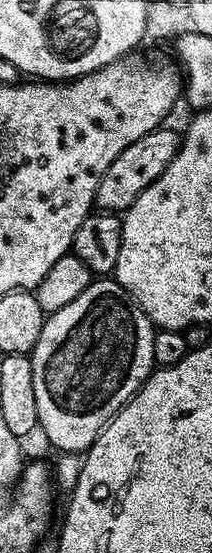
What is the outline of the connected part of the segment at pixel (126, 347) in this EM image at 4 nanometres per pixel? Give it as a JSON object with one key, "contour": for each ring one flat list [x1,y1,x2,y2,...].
{"contour":[[102,276,97,280,91,281,90,286,84,288,84,292,80,292,80,296,76,296,76,300,72,300,72,304,60,308,60,312,49,315,43,321,40,340,36,340,36,344,28,357,32,364,32,388,36,388,38,425,41,433,46,433,47,440,55,446,55,451,78,454,79,452,89,450,91,444,97,440,98,433,110,423,111,418,118,413,118,409,144,385,146,379,150,377,152,371,155,369,154,357,152,356,152,340,154,339,155,329,156,327,151,322,150,317,130,299,130,295,127,294,124,287,110,276]]}

